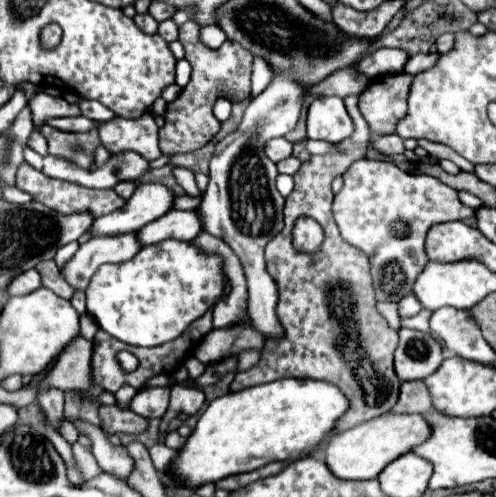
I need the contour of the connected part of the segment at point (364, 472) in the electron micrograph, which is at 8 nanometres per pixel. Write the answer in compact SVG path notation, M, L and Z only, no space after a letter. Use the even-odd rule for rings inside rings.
M384 413L376 419L370 419L368 423L336 433L326 447L326 463L334 475L340 475L340 479L374 479L388 463L404 453L410 453L412 447L424 443L430 437L430 431L432 429L424 415Z

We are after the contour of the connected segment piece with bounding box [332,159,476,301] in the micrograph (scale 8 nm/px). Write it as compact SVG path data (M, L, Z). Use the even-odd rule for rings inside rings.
M358 159L350 165L350 169L342 175L344 187L334 197L334 219L340 227L342 237L362 249L372 265L372 279L376 289L378 301L400 301L404 295L408 295L414 287L416 277L424 271L428 263L428 255L424 251L426 233L432 225L446 223L446 221L462 221L468 217L476 217L476 211L466 207L458 199L458 191L452 187L440 183L438 179L430 179L428 175L412 175L404 173L394 165L372 161L372 159Z

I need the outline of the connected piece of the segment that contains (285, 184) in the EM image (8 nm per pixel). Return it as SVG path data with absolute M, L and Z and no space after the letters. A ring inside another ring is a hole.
M279 174L276 183L278 191L284 198L286 198L294 188L293 176L290 175Z

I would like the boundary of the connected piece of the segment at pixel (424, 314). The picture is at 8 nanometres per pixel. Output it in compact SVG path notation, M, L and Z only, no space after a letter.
M422 309L418 315L414 317L408 317L408 319L402 319L402 327L408 327L408 329L418 329L418 331L428 331L428 319L430 319L430 311L428 309Z

